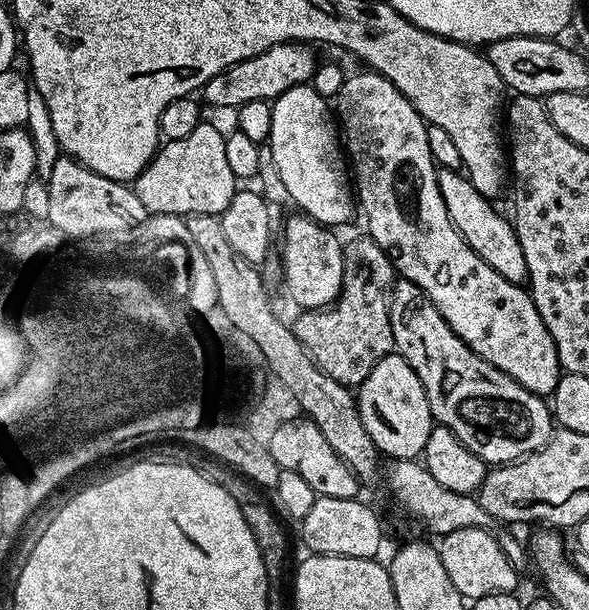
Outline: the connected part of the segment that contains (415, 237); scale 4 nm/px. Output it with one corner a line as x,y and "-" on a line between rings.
371,69
360,70
364,71
358,72
357,75
349,74
345,78
340,94
334,100
334,111
338,116
339,130
342,132
342,143
346,148
347,158
350,160
351,170
354,172
354,191
358,196
358,207
359,210
360,207
364,210
364,215
368,218
367,234
388,254
399,278
418,285
418,289
422,289
422,293
438,309
438,313
442,313
442,317
448,322
450,329
454,333
458,333
458,337
462,337
462,341
466,341
466,345
470,345
470,349
474,349
474,353
478,353
486,361
490,361
490,365
502,369
502,373
514,377
514,381
518,381
518,385
530,389
534,394
551,396
552,390
560,380
562,368
554,345
554,337
550,337
550,329
546,329
531,294
521,284
506,281
506,277
502,277
502,273
494,273
494,269
490,269
490,265
486,265
486,261
482,261
482,257
478,257
478,253
474,253
474,249
470,249
468,242
460,236
458,229
450,221
450,213
446,213
446,201
442,201
442,193
438,189
438,177
436,176
438,168
430,153
429,124
425,123
424,118
414,109
414,105
410,105
407,97
386,76
378,75

